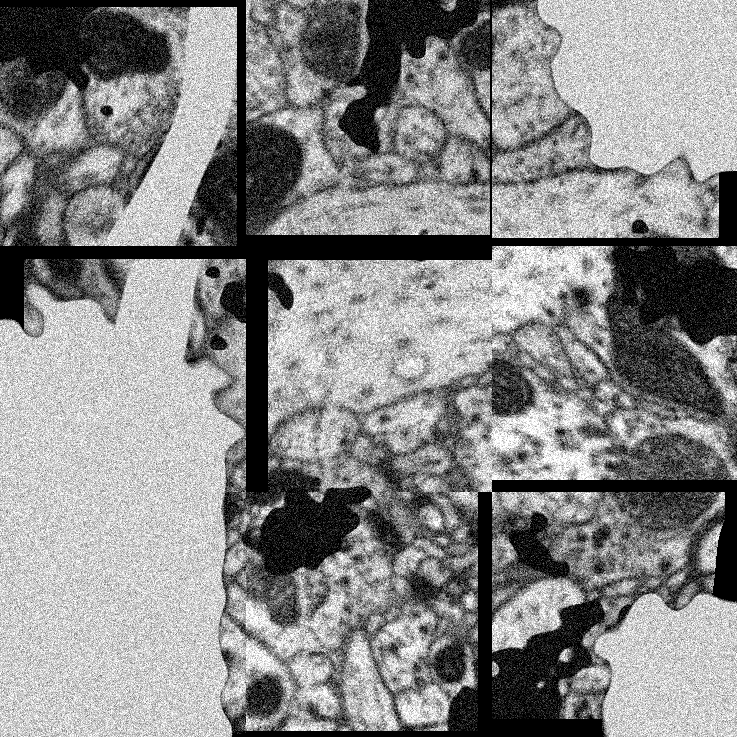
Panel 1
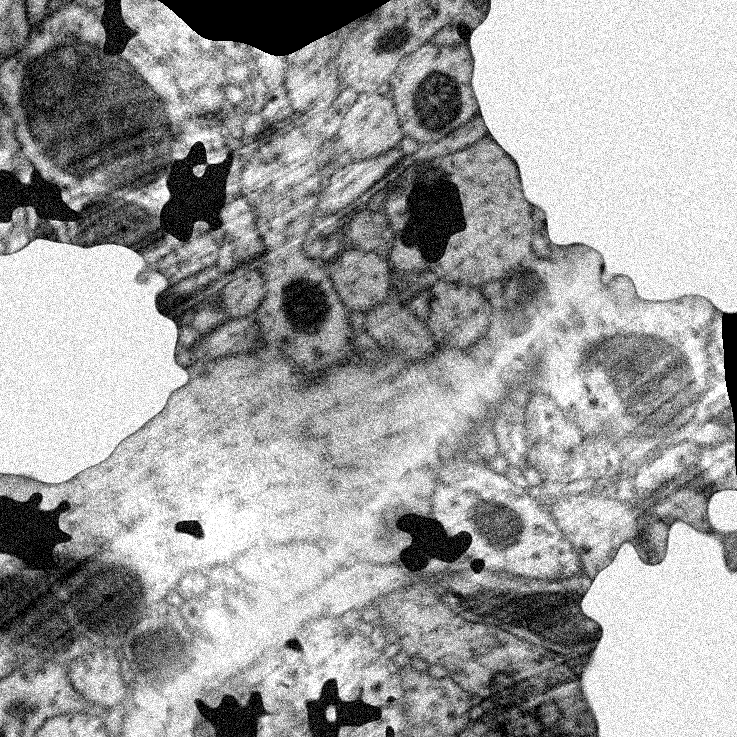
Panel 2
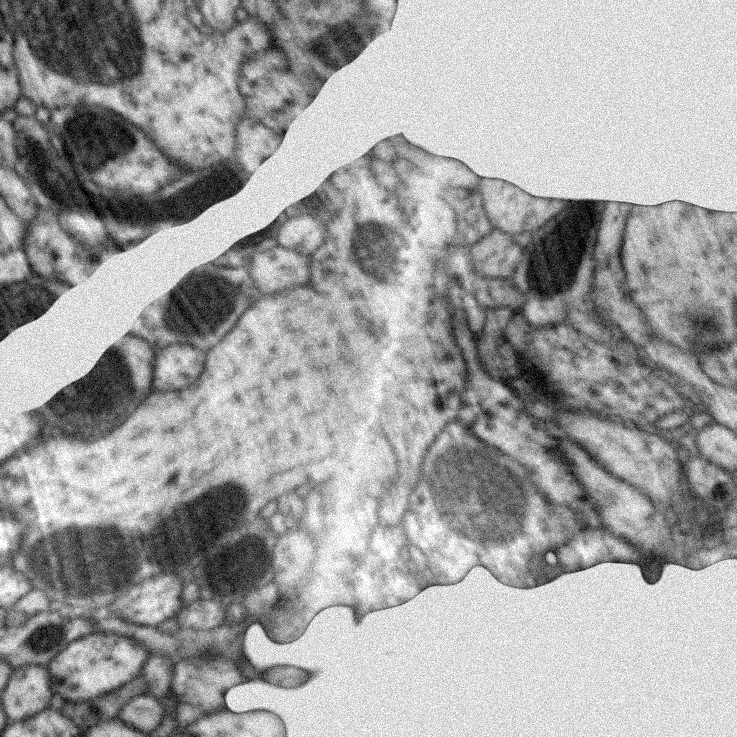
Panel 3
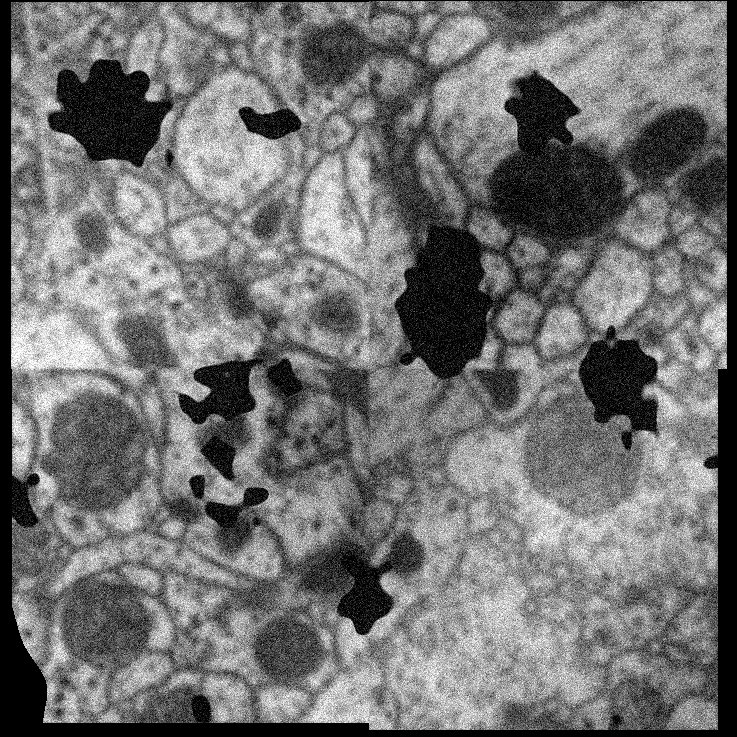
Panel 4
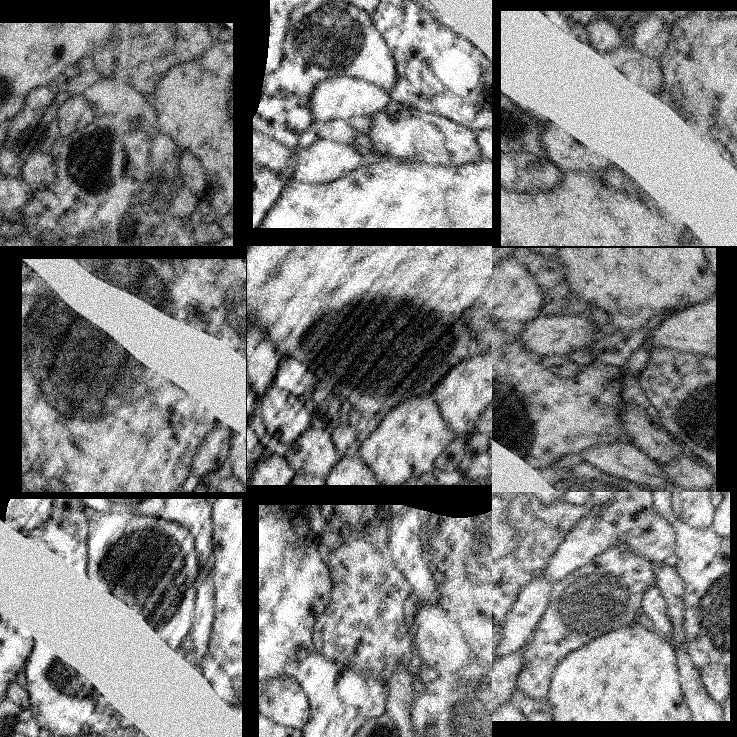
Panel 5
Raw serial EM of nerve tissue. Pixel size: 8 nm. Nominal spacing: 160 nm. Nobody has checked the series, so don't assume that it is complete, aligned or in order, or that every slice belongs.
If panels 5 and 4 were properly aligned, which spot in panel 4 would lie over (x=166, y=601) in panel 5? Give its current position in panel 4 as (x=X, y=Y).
(x=129, y=471)

